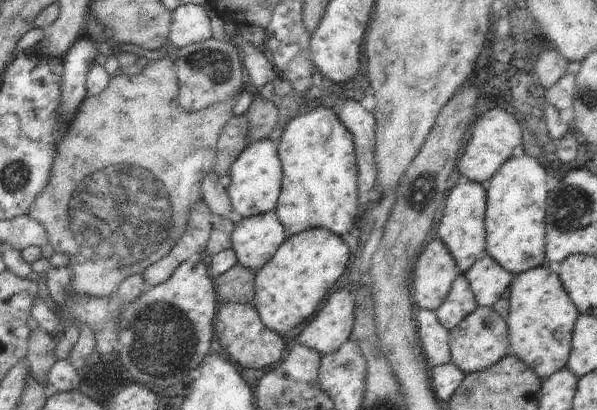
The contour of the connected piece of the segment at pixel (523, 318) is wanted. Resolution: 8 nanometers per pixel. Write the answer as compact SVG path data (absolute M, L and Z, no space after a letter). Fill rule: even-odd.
M541 266L519 274L512 283L507 317L508 356L520 358L539 378L545 380L568 363L578 308L566 293L559 275L550 267Z

